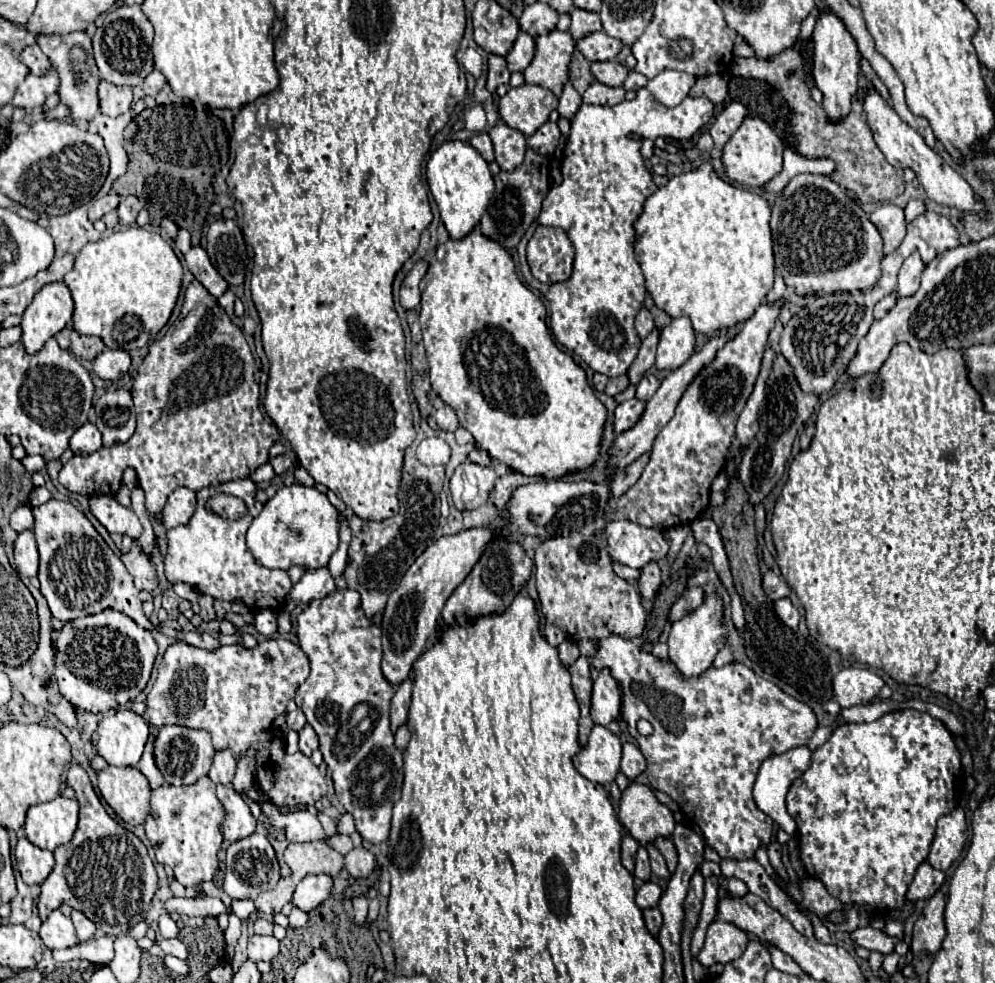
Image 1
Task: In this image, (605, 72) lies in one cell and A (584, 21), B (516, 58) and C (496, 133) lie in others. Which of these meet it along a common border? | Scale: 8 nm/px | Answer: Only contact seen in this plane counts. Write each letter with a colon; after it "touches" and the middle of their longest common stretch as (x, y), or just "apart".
A: apart
B: apart
C: apart

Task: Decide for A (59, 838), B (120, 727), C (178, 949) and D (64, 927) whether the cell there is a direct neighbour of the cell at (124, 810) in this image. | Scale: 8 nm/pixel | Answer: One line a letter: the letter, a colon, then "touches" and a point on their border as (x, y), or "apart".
A: apart
B: touches (122, 766)
C: apart
D: apart

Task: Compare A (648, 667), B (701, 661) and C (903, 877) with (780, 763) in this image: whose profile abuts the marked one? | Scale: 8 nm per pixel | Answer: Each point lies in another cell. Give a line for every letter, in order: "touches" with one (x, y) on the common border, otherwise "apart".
A: touches (755, 780)
B: apart
C: touches (787, 792)

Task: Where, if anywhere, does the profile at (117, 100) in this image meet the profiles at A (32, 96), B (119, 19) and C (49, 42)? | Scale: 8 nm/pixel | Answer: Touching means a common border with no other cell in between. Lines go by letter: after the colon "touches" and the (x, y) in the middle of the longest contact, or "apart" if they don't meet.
A: apart
B: touches (115, 83)
C: touches (97, 96)

